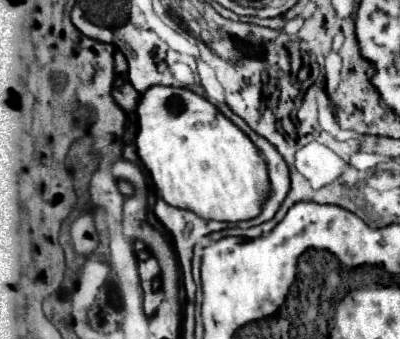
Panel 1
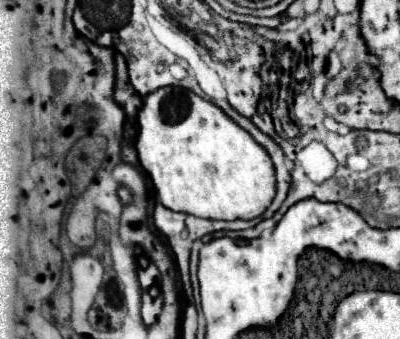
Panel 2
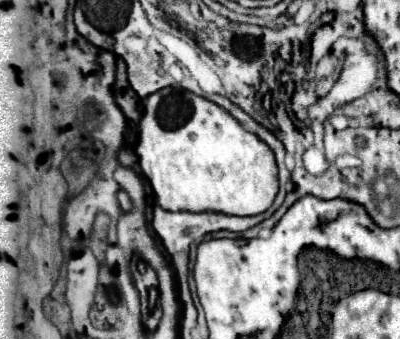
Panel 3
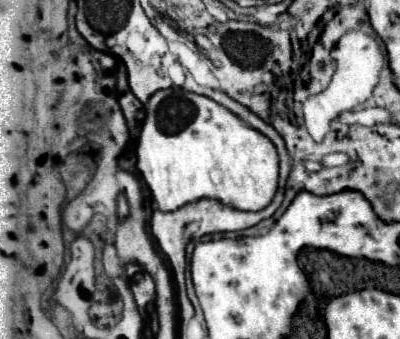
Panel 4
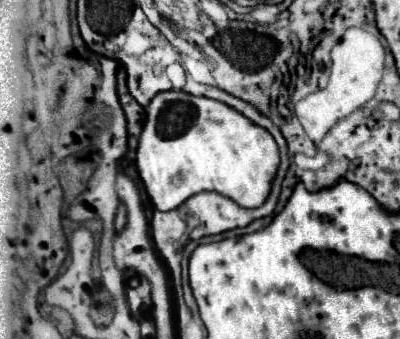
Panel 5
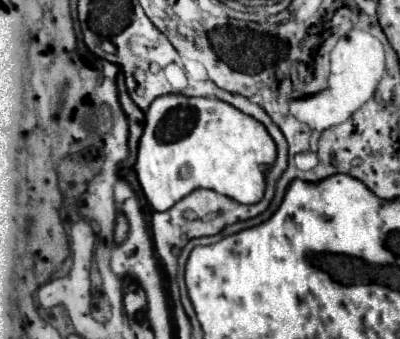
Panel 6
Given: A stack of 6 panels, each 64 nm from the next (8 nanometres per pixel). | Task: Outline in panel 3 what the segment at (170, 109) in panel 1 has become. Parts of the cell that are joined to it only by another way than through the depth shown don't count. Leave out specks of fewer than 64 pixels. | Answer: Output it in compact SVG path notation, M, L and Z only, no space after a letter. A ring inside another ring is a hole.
M162 88L144 100L144 116L140 120L140 138L138 138L136 154L138 154L140 170L144 172L144 176L148 178L148 182L156 194L158 206L164 210L170 210L170 212L188 210L188 212L224 212L224 214L232 214L232 216L254 216L254 214L266 212L272 206L276 192L278 192L278 166L276 166L272 148L268 144L264 144L256 134L248 132L234 116L228 116L228 112L224 108L220 108L218 104L214 104L202 96L196 96L194 92L188 92L188 90Z

